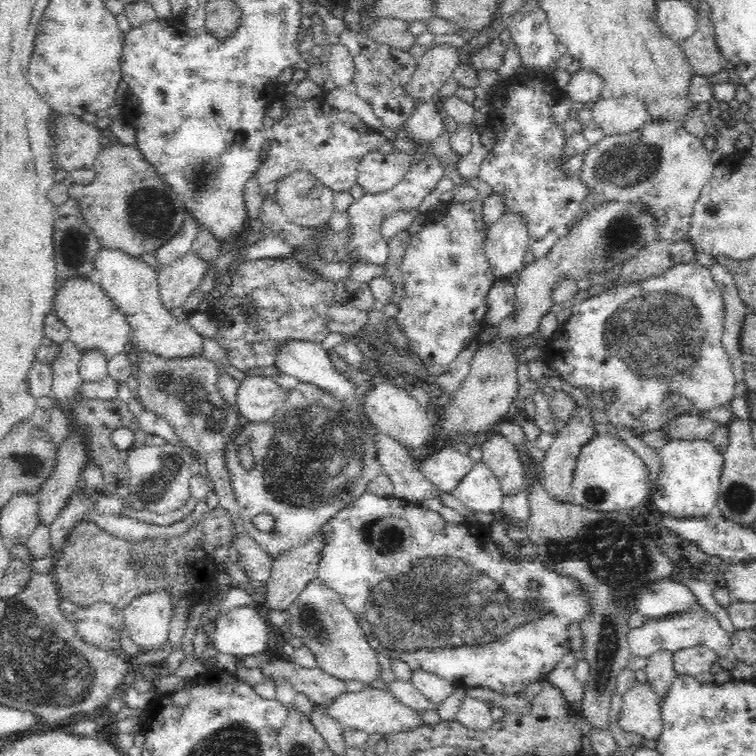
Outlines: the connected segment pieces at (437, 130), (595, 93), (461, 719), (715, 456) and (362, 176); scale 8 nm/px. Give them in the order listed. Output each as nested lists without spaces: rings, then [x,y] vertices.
[[[439,102],[424,103],[415,108],[411,117],[405,123],[407,130],[412,132],[414,142],[426,142],[446,132],[442,119],[443,112]]]
[[[580,69],[571,74],[569,84],[564,88],[563,94],[570,102],[585,104],[600,100],[604,96],[602,79],[590,70]]]
[[[466,697],[455,719],[460,725],[479,732],[490,731],[495,724],[490,707],[482,698]]]
[[[671,439],[658,450],[660,466],[656,483],[654,484],[654,500],[649,504],[656,504],[658,510],[676,518],[694,518],[710,514],[710,510],[717,506],[720,494],[722,476],[726,457],[711,440],[708,439]]]
[[[398,151],[392,155],[370,152],[360,160],[357,183],[365,194],[378,195],[392,191],[410,172],[412,156]]]

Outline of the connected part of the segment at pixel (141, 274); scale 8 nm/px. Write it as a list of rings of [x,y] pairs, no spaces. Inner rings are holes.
[[[106,249],[100,254],[97,268],[102,278],[102,287],[116,301],[118,307],[126,313],[132,327],[132,344],[135,353],[140,345],[166,358],[194,358],[204,356],[204,336],[189,322],[188,316],[173,311],[162,299],[159,273],[145,264],[141,258],[126,255],[121,251]]]

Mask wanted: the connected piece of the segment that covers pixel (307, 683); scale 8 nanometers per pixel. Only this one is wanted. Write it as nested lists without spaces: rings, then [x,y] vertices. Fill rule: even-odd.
[[[276,656],[267,668],[262,670],[265,676],[272,676],[275,680],[290,678],[297,691],[307,695],[312,703],[322,707],[332,707],[342,696],[348,695],[348,686],[341,679],[333,678],[317,668],[302,668],[298,664],[290,662],[289,659],[280,660]]]

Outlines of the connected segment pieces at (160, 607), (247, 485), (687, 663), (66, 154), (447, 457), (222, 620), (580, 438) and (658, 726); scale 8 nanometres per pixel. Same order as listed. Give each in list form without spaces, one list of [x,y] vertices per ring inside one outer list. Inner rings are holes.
[[[166,591],[137,598],[123,610],[125,632],[140,652],[158,650],[169,640],[171,601]]]
[[[360,362],[360,365],[346,366],[346,370],[337,370],[351,384],[352,400],[326,392],[323,388],[310,382],[298,381],[292,388],[283,388],[283,401],[279,409],[266,420],[247,421],[240,426],[232,440],[223,448],[223,465],[230,475],[231,485],[238,505],[239,520],[244,530],[252,537],[260,548],[276,556],[280,551],[297,547],[308,542],[316,533],[334,520],[344,508],[351,507],[364,493],[368,484],[384,474],[380,461],[379,439],[371,430],[371,421],[367,416],[364,404],[370,392],[383,382],[387,376],[385,369],[378,362]],[[248,444],[254,451],[256,466],[254,470],[244,470],[239,463],[236,448]],[[272,514],[275,525],[270,532],[260,531],[254,525],[254,516]]]
[[[708,645],[681,648],[675,652],[675,668],[678,674],[696,676],[709,672],[711,666],[720,659],[720,654]]]
[[[59,112],[58,117],[55,119],[54,130],[52,149],[55,164],[58,167],[64,168],[67,172],[75,168],[93,168],[93,162],[101,149],[104,148],[100,143],[100,138],[103,137],[105,132],[98,128],[94,122],[84,122],[81,116],[62,112]]]
[[[446,446],[431,453],[425,460],[418,461],[424,475],[446,493],[452,493],[473,472],[476,464],[474,458],[452,446]]]
[[[255,605],[234,608],[226,616],[215,619],[212,641],[220,651],[242,659],[266,653],[271,624],[259,614]]]
[[[582,406],[582,414],[574,418],[574,422],[562,424],[562,430],[558,438],[554,440],[549,449],[545,452],[541,464],[538,466],[541,487],[544,492],[561,504],[576,505],[575,473],[579,455],[584,445],[587,445],[595,436],[592,428],[589,427],[589,418],[592,417],[588,406]]]
[[[635,683],[623,699],[618,720],[620,727],[648,740],[658,741],[664,731],[661,714],[663,698],[652,684]]]

